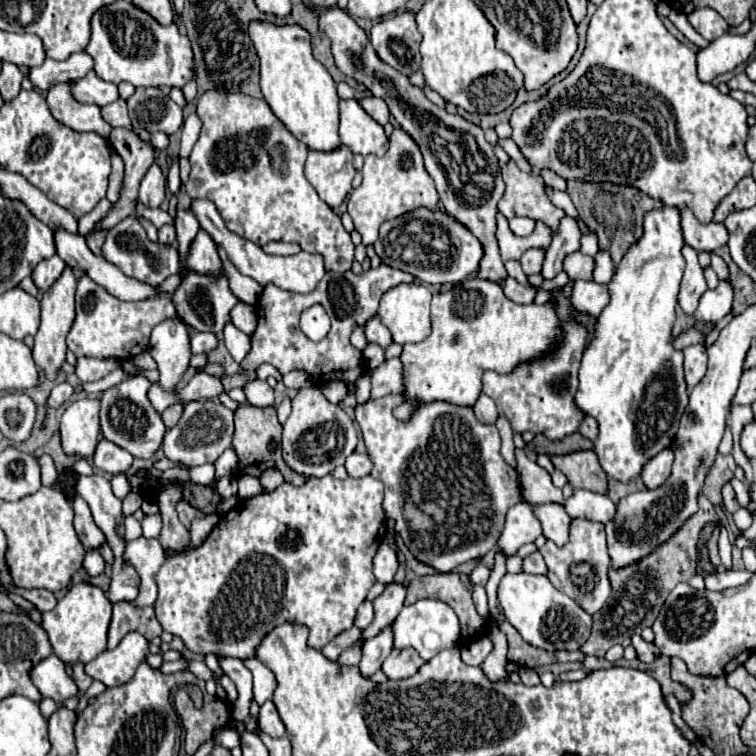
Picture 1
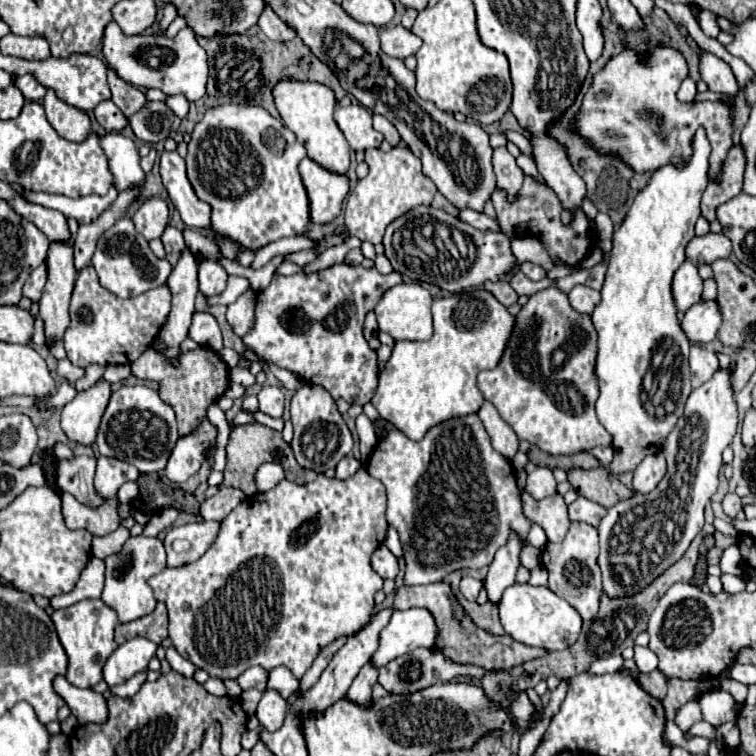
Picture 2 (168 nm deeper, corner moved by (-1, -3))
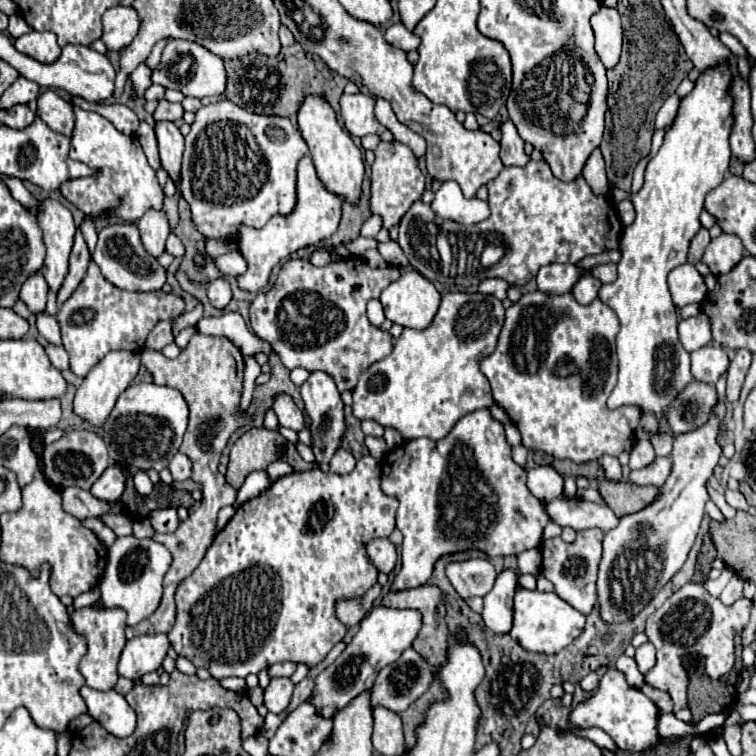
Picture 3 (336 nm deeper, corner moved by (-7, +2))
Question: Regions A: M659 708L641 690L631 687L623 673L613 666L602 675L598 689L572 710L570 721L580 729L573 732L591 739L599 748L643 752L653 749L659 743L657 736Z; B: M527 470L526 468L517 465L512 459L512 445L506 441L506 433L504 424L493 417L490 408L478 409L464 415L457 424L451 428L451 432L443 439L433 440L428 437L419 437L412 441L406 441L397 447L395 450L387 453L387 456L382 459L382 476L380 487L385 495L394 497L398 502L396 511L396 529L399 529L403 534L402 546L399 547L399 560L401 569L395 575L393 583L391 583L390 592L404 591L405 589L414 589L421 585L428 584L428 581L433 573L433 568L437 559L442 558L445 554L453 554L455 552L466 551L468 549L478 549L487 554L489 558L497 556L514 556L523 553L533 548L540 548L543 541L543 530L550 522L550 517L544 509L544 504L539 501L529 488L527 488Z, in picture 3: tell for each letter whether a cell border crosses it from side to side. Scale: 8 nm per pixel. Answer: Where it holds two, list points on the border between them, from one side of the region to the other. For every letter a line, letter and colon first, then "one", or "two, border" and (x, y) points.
A: two, border (580, 728), (597, 727), (604, 730), (612, 738), (618, 749)
B: one

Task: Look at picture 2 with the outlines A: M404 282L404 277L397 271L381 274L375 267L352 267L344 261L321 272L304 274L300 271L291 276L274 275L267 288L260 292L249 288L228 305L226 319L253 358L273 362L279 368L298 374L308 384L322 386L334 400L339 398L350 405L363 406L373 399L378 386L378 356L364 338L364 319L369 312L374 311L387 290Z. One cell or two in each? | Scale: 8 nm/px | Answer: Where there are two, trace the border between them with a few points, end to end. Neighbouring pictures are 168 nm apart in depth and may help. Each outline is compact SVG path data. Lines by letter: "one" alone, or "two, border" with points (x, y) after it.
A: two, border (256, 292), (253, 325), (242, 338)

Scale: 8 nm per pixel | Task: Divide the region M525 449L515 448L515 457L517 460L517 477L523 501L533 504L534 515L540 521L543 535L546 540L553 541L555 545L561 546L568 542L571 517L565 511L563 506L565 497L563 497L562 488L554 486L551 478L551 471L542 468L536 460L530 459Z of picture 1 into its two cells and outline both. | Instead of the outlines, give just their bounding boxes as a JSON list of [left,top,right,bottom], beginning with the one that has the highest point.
[[515,448,564,505],[533,503,571,546]]

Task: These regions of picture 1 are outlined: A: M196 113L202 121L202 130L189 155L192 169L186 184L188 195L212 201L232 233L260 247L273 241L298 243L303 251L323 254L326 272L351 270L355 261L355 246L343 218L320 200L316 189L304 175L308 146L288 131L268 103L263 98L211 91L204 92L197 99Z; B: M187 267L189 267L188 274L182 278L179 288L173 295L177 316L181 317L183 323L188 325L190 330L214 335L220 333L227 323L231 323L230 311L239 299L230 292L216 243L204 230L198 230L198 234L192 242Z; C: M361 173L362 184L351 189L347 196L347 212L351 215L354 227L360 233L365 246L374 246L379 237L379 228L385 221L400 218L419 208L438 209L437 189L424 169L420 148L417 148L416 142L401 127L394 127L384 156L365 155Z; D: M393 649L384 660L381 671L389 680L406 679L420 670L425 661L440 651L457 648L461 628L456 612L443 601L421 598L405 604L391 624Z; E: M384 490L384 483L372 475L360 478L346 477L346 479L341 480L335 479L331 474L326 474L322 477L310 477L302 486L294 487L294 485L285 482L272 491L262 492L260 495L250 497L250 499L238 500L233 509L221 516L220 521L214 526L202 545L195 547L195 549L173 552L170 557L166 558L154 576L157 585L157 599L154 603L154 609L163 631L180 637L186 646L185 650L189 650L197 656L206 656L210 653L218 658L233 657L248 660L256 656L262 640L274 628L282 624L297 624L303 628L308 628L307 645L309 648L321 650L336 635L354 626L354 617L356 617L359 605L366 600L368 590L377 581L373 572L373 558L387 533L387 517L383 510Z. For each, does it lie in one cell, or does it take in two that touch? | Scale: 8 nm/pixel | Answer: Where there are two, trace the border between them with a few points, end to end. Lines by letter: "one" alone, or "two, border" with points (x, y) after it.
A: one
B: two, border (189, 270), (191, 269), (209, 278), (217, 277), (223, 273)
C: one
D: two, border (393, 648), (411, 647), (425, 660)
E: one

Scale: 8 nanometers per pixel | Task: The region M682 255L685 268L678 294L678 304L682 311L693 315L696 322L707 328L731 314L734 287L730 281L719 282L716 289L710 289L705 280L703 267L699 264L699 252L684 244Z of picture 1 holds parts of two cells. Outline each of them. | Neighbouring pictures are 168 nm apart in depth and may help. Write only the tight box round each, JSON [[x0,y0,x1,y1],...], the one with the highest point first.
[[678,244,708,315],[693,281,734,328]]

